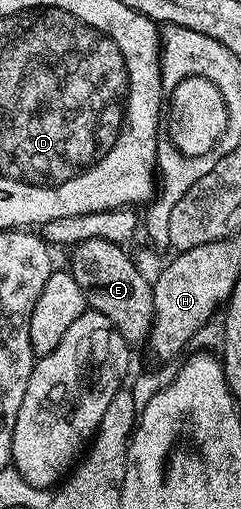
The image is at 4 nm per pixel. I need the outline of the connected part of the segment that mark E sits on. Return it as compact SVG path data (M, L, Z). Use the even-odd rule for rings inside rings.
M100 239L84 241L73 248L71 255L74 256L70 259L68 270L73 275L76 285L80 285L87 304L104 317L108 317L114 327L118 328L118 332L125 337L127 343L145 344L150 337L150 328L154 325L154 289L151 280L149 278L146 280L142 276L141 269L130 260L130 255L126 251L129 250L125 246Z

